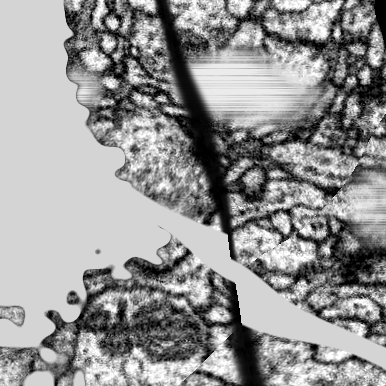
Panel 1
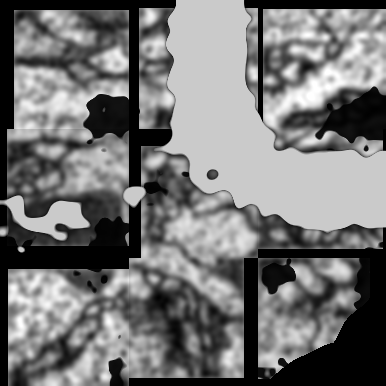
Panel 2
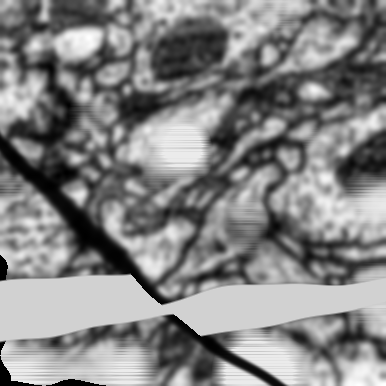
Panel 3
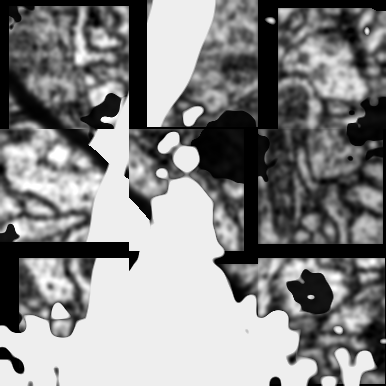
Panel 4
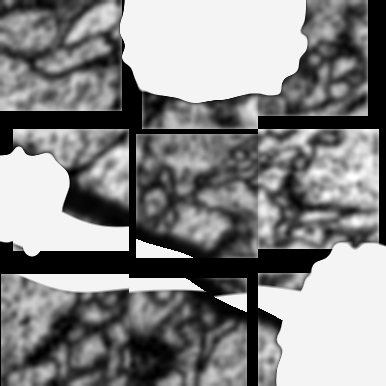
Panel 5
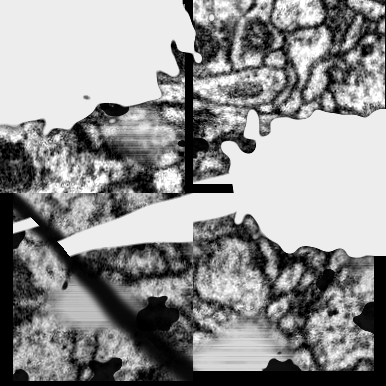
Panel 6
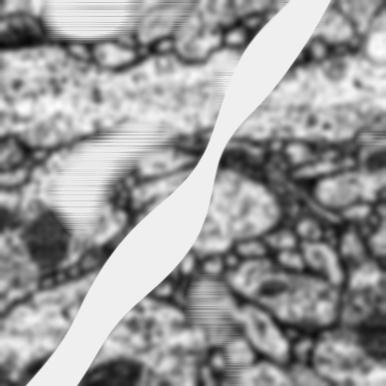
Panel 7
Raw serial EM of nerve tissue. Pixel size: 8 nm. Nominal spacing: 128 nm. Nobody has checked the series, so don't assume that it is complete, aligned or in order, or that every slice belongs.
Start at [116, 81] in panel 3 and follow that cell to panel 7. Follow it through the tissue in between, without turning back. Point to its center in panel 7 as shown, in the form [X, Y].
[159, 23]

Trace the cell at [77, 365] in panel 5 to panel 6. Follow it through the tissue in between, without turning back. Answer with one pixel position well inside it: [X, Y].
[302, 359]

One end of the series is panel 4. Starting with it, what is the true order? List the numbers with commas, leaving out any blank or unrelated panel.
4, 1, 6, 3, 5, 2, 7

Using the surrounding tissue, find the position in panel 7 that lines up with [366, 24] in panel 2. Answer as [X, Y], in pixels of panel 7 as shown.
[385, 26]

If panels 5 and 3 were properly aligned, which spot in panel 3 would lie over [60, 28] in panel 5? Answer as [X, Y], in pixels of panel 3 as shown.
[39, 6]

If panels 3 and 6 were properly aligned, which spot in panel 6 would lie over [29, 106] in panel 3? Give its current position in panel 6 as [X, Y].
[327, 100]

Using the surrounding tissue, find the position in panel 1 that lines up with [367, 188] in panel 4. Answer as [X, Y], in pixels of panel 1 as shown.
[369, 166]

